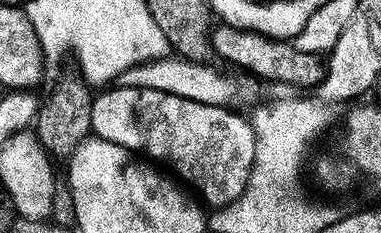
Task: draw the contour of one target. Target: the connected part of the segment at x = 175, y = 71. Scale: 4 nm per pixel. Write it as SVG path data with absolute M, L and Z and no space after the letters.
M173 55L168 59L155 60L152 63L133 66L125 70L115 81L120 88L167 91L168 93L174 93L180 97L186 97L192 101L207 103L208 105L223 105L226 107L249 105L248 107L253 107L258 104L258 82L252 76L237 75L241 77L232 77L229 73L220 73L217 69L208 69L209 67L208 64L200 61L186 61Z

